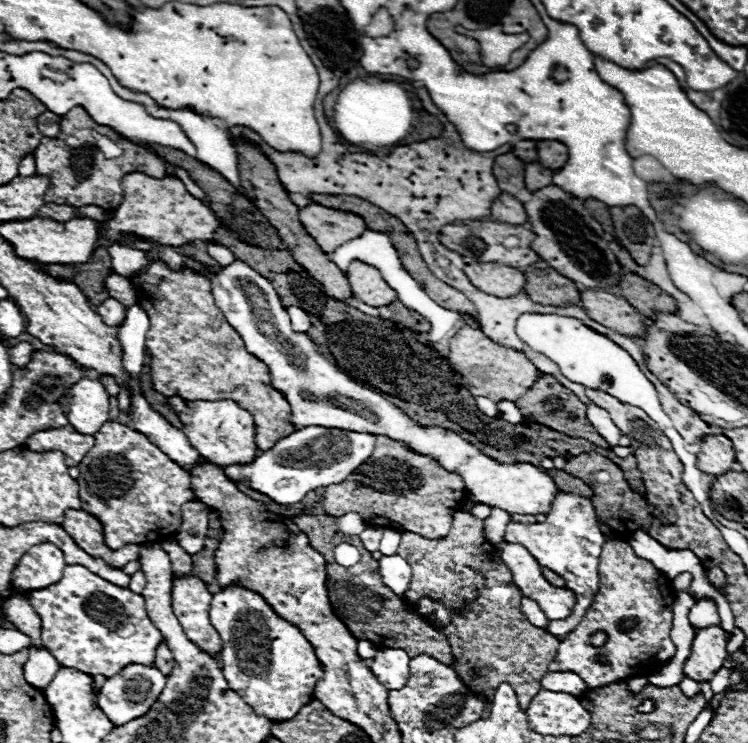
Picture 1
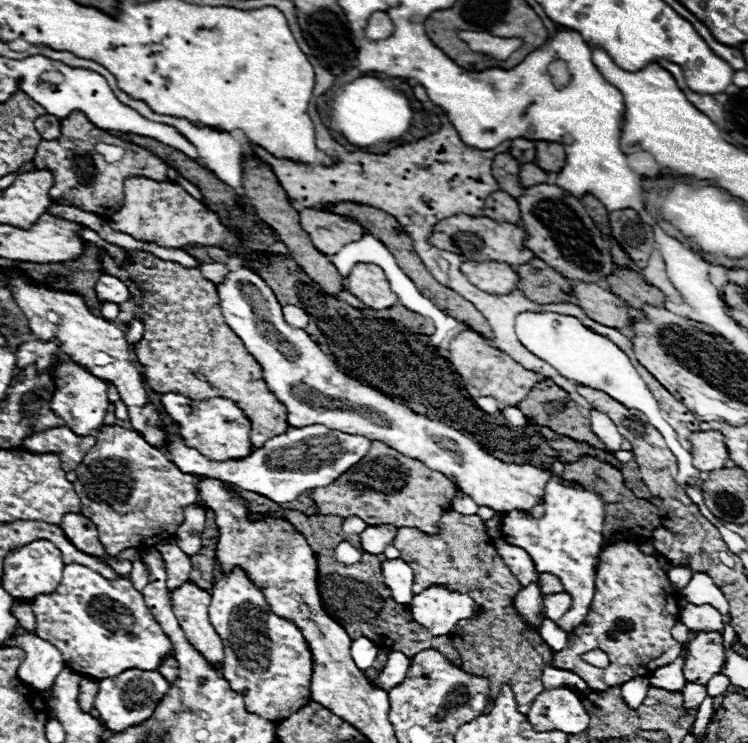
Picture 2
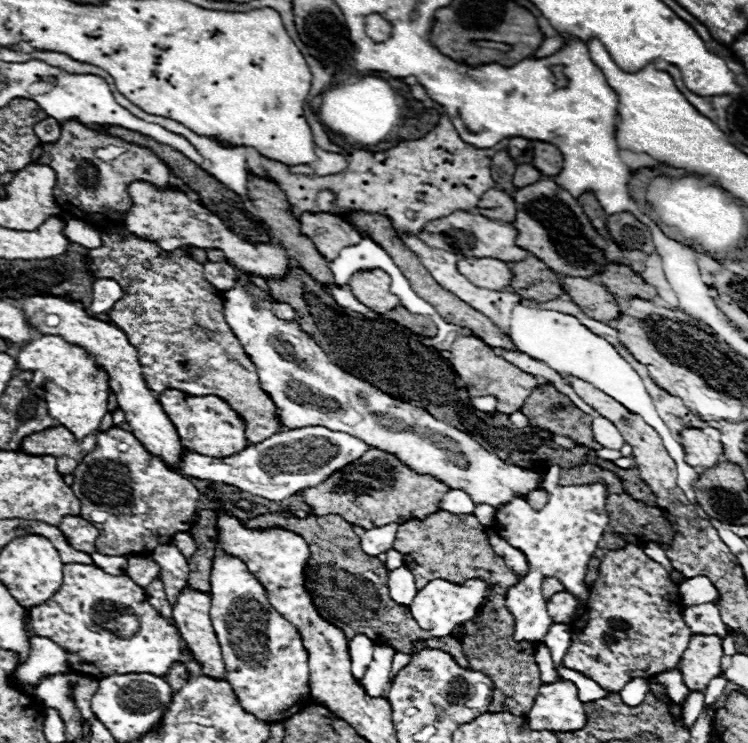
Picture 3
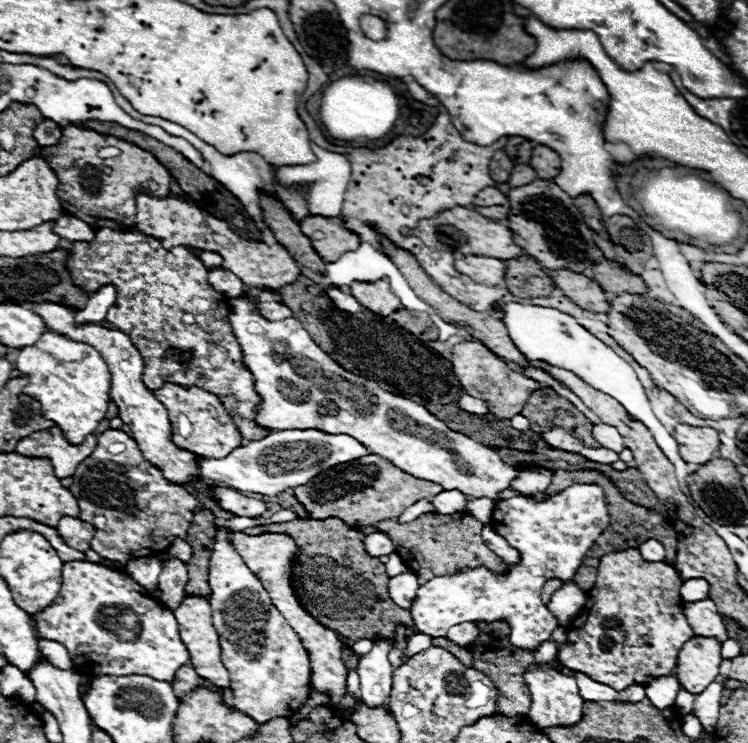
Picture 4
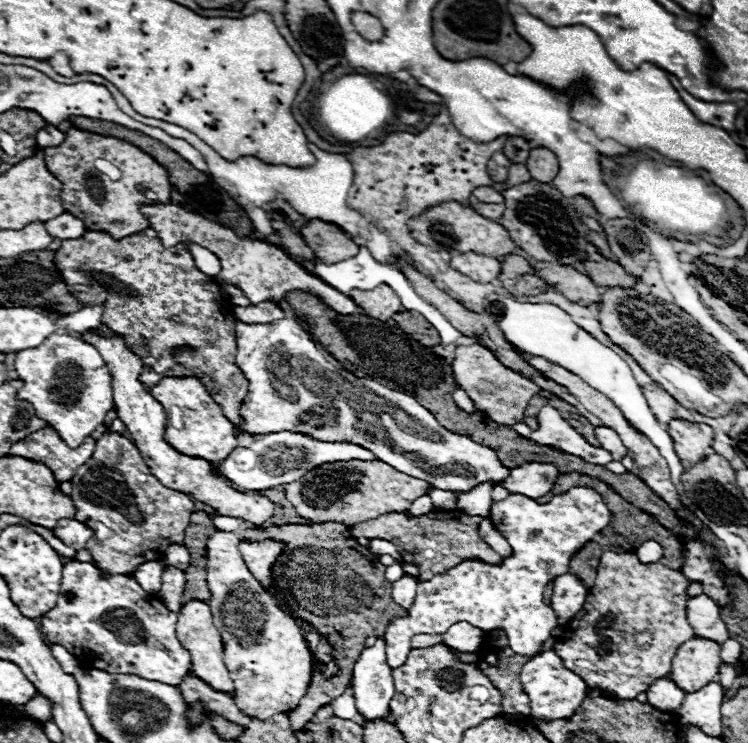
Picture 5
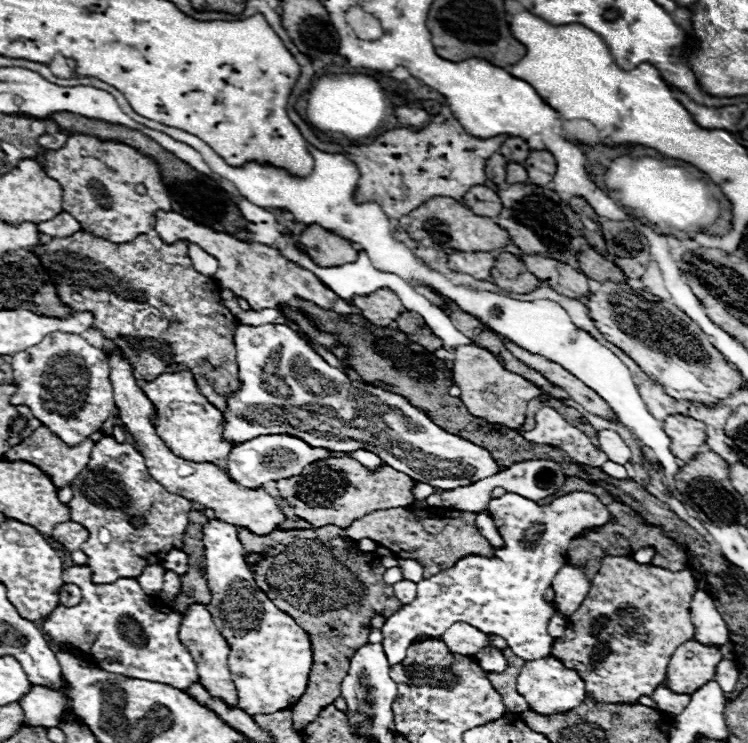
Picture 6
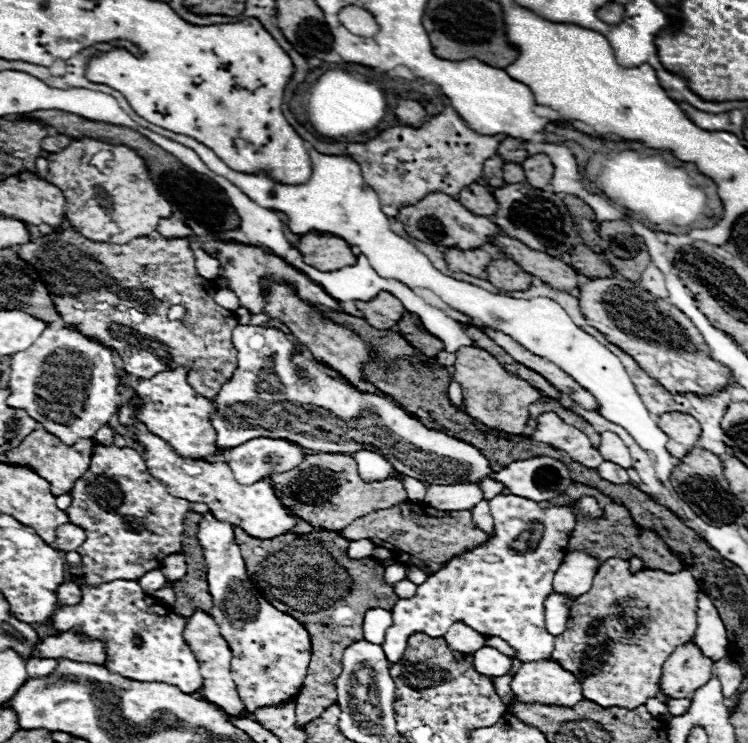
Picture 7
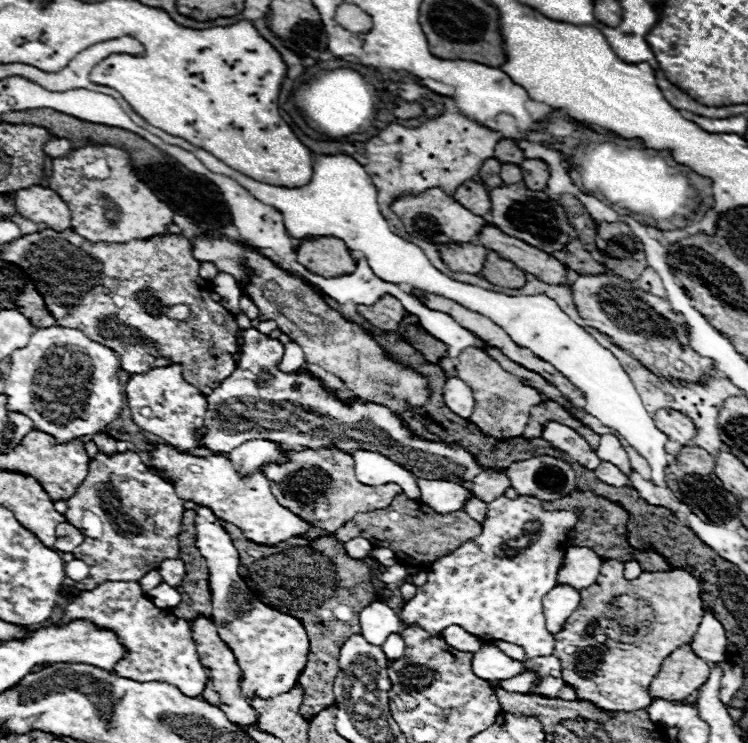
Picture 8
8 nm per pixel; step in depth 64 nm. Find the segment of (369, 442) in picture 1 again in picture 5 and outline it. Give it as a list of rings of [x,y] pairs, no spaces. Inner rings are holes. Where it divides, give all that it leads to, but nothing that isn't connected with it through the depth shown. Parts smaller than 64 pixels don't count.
[[[282,430],[272,434],[260,434],[260,438],[254,440],[248,448],[240,448],[240,446],[234,448],[226,460],[212,464],[212,472],[224,476],[228,482],[232,482],[242,490],[270,490],[300,480],[308,470],[314,470],[316,466],[328,462],[340,462],[340,460],[356,460],[356,458],[372,460],[374,454],[356,444],[320,442],[308,434],[294,434]]]

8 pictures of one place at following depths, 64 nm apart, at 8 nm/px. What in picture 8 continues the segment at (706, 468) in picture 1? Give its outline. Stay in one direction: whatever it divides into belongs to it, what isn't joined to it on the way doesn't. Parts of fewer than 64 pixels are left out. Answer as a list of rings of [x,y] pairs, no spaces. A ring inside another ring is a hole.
[[[658,410],[654,414],[654,424],[668,434],[668,444],[666,444],[666,452],[670,454],[680,454],[680,450],[684,446],[688,446],[692,442],[692,438],[696,436],[696,426],[692,422],[692,418],[688,418],[686,414],[678,412],[678,410]]]

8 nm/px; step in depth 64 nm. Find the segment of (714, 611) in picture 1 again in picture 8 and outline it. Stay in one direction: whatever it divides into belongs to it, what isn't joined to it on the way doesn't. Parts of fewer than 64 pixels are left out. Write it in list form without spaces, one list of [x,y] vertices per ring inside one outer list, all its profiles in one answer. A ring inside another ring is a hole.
[[[704,610],[704,616],[700,620],[696,634],[692,636],[690,646],[706,662],[724,662],[726,658],[724,628],[720,626],[718,618],[710,610]]]

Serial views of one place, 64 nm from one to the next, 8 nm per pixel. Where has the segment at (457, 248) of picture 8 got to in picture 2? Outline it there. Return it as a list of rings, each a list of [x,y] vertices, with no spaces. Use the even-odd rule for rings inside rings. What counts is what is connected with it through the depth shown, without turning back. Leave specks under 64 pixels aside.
[[[464,262],[460,266],[464,276],[480,290],[488,294],[510,294],[512,290],[518,288],[520,276],[502,262]]]

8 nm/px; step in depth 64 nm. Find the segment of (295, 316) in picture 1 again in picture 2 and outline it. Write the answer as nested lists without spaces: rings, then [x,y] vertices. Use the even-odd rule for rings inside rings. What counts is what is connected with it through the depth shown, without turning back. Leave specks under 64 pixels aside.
[[[284,306],[282,312],[284,312],[284,318],[288,324],[302,328],[302,330],[308,326],[308,314],[304,314],[304,310],[300,310],[296,306]]]

